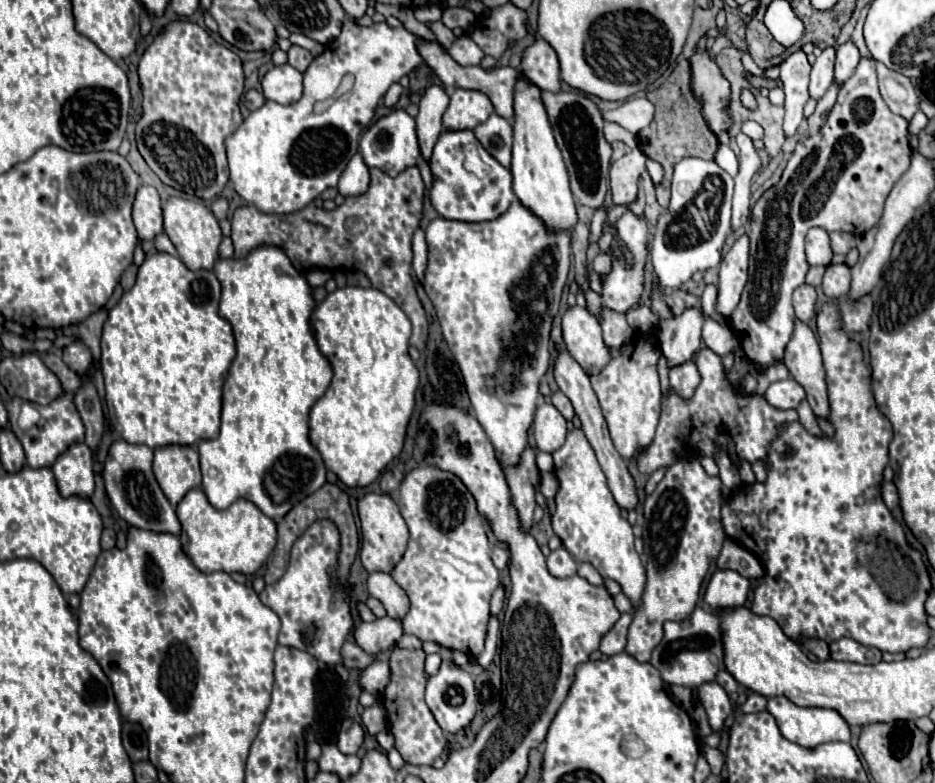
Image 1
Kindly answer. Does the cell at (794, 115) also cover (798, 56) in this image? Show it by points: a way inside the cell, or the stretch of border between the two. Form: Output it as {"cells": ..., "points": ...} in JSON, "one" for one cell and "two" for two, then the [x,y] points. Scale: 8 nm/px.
{"cells":"one","points":[[789,95]]}

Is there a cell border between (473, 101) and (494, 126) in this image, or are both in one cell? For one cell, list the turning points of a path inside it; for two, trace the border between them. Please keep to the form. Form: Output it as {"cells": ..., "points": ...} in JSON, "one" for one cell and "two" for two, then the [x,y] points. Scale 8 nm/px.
{"cells":"two","points":[[474,131],[474,128],[476,128],[476,126],[479,126],[480,124],[486,122],[486,120],[488,120],[488,118],[494,113]]}

